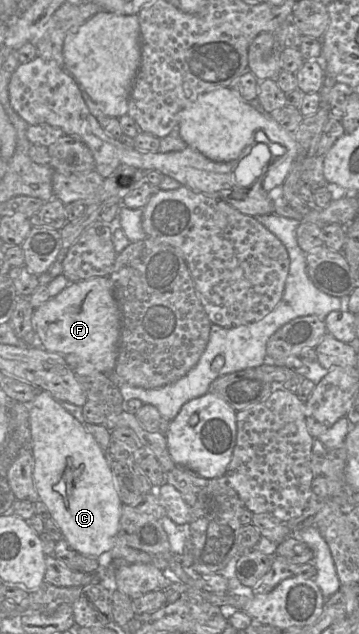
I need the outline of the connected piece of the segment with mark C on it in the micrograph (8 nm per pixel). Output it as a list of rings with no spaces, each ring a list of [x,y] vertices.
[[[40,391],[29,404],[29,414],[30,450],[35,461],[33,479],[39,499],[46,505],[69,546],[84,556],[97,559],[113,548],[119,533],[122,502],[112,468],[95,438],[50,393]]]

